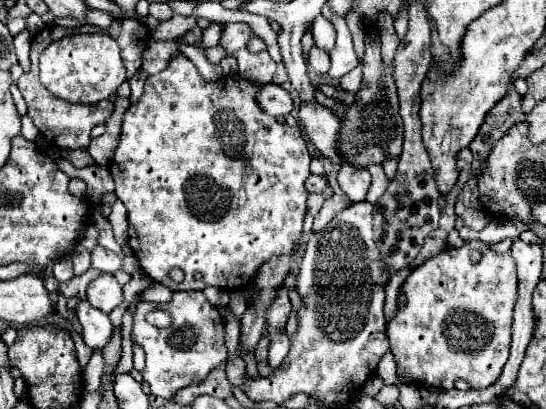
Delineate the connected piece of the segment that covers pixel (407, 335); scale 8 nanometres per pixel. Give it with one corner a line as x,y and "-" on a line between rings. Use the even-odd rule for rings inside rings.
482,241
464,243
460,249
448,247
416,267
400,291
404,295
404,305
396,309
396,315
390,321
386,321
386,337
396,359
398,385
414,383
424,389
452,389
458,379
464,379
472,389
486,389
496,383
508,361
510,317
516,301
516,277
510,253
494,253
-
472,249
482,253
478,263
470,261

